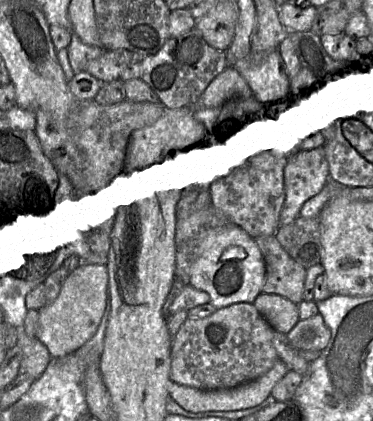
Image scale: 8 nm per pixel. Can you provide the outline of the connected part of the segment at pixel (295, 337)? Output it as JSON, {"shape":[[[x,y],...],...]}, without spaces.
{"shape":[[[317,313],[306,319],[299,319],[285,336],[288,342],[299,350],[322,351],[331,338],[331,331],[323,316]]]}

